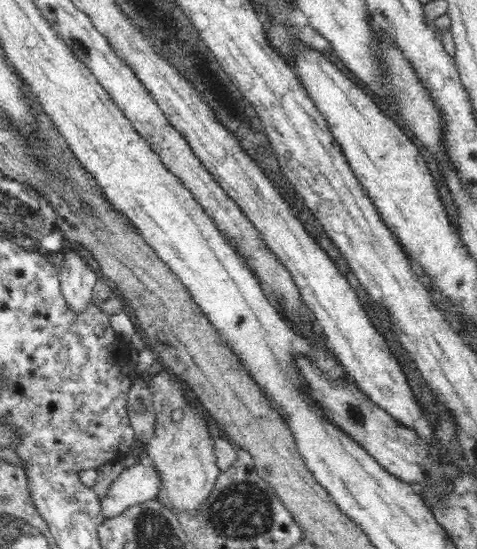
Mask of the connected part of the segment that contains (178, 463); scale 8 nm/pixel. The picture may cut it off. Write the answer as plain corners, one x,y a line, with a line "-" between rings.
161,372
149,378
157,424
153,438
145,446
145,454
151,458
151,466
161,478
161,496
157,496
157,500
173,512
195,516
213,492
221,472
217,468
215,444
209,428
205,426
203,418
199,418
199,412
191,408
177,382
181,380
177,376
173,378
169,372

